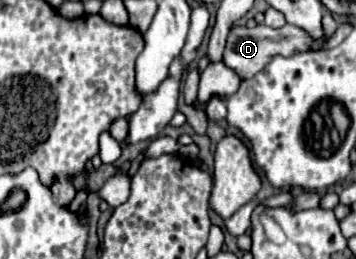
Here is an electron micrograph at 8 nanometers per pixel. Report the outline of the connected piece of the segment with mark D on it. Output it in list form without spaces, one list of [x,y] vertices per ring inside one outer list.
[[[256,24],[254,28],[248,26],[234,26],[228,42],[226,42],[226,50],[224,50],[224,64],[230,66],[240,78],[252,78],[256,76],[256,72],[260,72],[268,60],[272,60],[272,56],[282,54],[282,56],[294,56],[296,52],[310,52],[310,50],[322,50],[328,44],[328,40],[312,40],[312,36],[308,36],[308,32],[304,32],[302,28],[296,28],[292,24],[284,24],[282,28],[270,28],[266,24]]]

